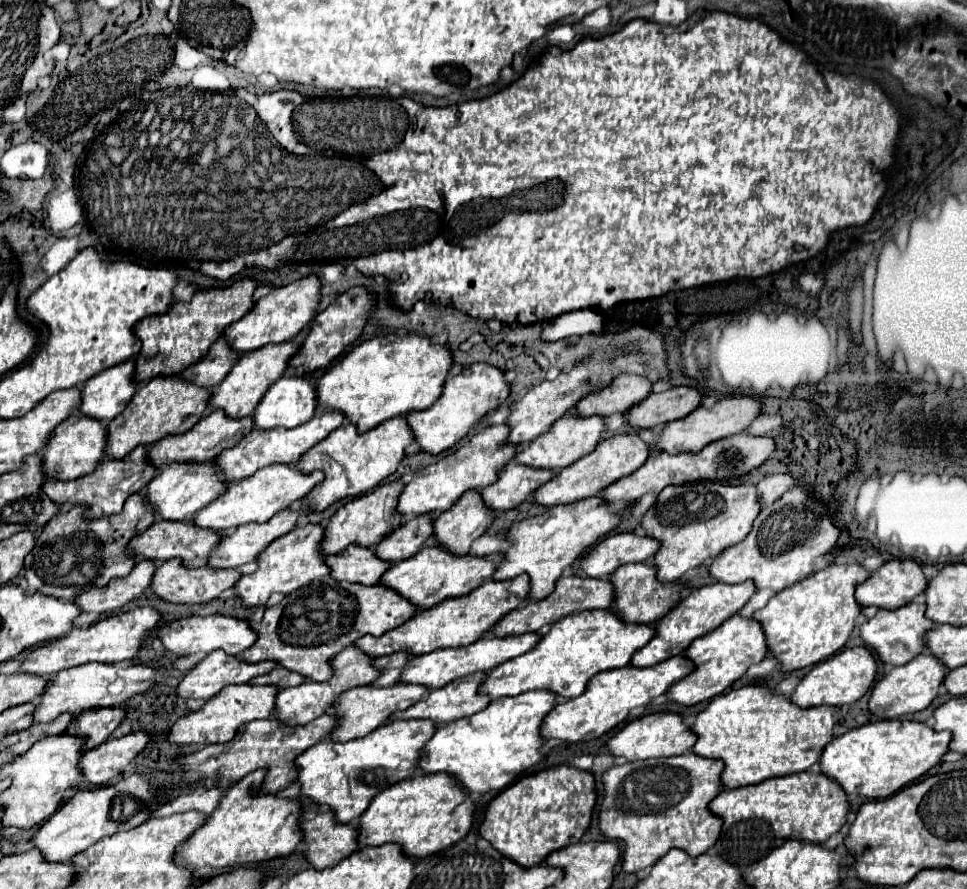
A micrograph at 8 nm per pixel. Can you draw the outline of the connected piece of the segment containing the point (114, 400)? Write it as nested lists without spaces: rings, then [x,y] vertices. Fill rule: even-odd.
[[[127,360],[127,364],[117,364],[115,368],[107,368],[107,372],[99,372],[99,376],[87,380],[77,410],[83,416],[103,422],[123,412],[127,400],[131,400],[131,392],[137,388],[133,382],[133,370],[133,360]]]

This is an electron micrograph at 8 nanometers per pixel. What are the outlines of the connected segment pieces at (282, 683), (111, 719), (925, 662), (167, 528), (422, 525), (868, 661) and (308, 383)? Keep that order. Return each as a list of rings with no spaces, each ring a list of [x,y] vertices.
[[[277,666],[263,678],[253,678],[249,684],[275,684],[277,688],[289,688],[289,686],[297,686],[299,682],[305,682],[305,678],[301,674]]]
[[[97,708],[95,712],[81,712],[75,716],[75,720],[71,720],[65,734],[69,732],[71,736],[85,736],[87,740],[83,744],[83,750],[91,750],[105,742],[123,718],[123,708]]]
[[[921,652],[911,662],[887,672],[873,686],[873,692],[869,698],[869,712],[877,718],[893,720],[903,714],[913,714],[913,712],[925,710],[931,704],[931,700],[937,696],[939,686],[943,684],[943,676],[945,676],[943,664],[939,664],[939,660],[935,660],[935,656],[929,656],[929,652]]]
[[[159,520],[159,524],[153,524],[143,534],[135,536],[127,548],[135,556],[137,562],[141,562],[141,560],[163,562],[163,560],[171,560],[171,558],[181,558],[185,568],[199,568],[199,566],[203,566],[203,560],[207,560],[207,552],[211,552],[211,548],[215,548],[215,540],[219,540],[219,536],[215,536],[213,532],[195,532],[193,528],[187,528],[187,522],[171,524],[171,522]]]
[[[415,516],[395,528],[385,540],[375,546],[375,556],[387,562],[399,562],[415,554],[431,538],[433,516]]]
[[[859,646],[859,648],[845,648],[841,652],[837,652],[835,656],[819,662],[813,666],[813,670],[809,674],[805,674],[799,682],[799,686],[795,688],[795,692],[791,694],[791,702],[797,704],[799,708],[811,708],[811,706],[843,706],[843,704],[851,704],[857,702],[873,684],[877,672],[877,664],[873,654]]]
[[[285,376],[269,386],[253,412],[255,428],[295,428],[315,416],[315,380]]]

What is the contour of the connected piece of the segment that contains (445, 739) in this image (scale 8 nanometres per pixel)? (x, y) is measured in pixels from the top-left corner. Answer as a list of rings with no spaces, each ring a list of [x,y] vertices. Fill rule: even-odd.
[[[525,692],[517,698],[497,698],[489,706],[473,716],[459,718],[451,724],[439,726],[433,738],[421,748],[419,768],[425,774],[445,772],[469,794],[503,790],[513,784],[521,772],[541,762],[539,748],[543,738],[539,736],[539,726],[547,712],[553,710],[553,692]]]

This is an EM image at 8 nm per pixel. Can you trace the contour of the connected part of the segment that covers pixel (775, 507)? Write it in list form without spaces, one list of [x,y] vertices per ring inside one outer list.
[[[795,486],[771,506],[761,508],[745,540],[725,548],[725,552],[721,552],[711,562],[709,574],[717,582],[735,584],[735,582],[753,580],[757,590],[773,588],[779,592],[807,578],[813,568],[813,558],[827,554],[835,546],[837,538],[839,538],[839,530],[831,522],[825,504],[813,500],[805,492],[805,488]]]

